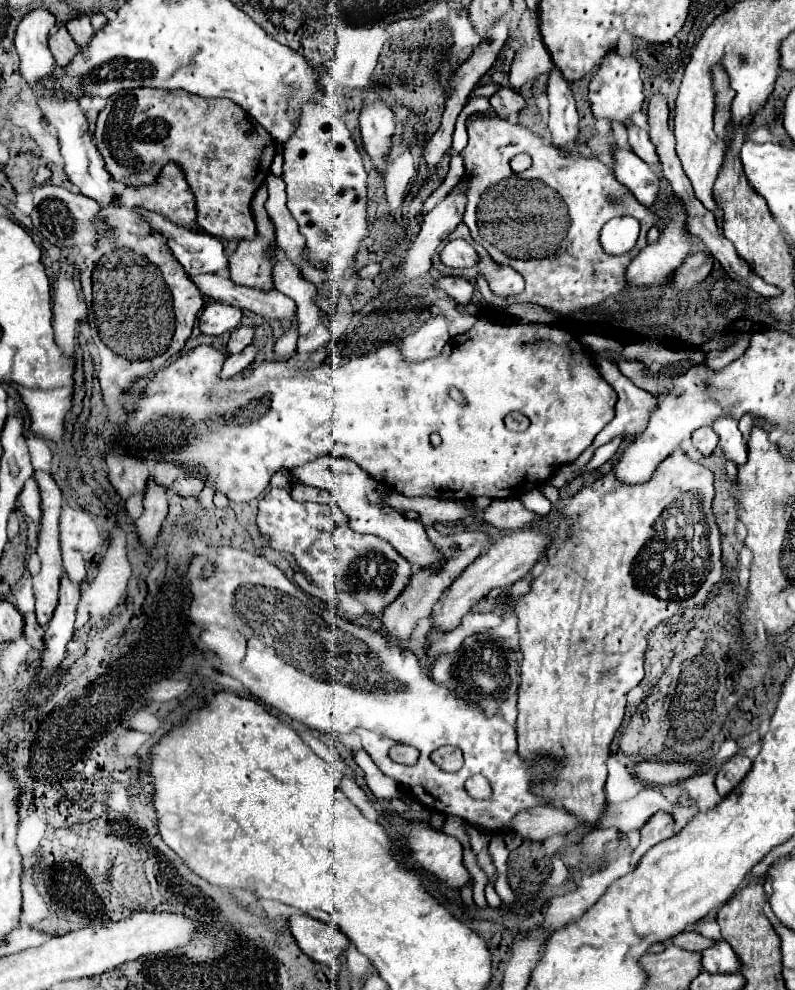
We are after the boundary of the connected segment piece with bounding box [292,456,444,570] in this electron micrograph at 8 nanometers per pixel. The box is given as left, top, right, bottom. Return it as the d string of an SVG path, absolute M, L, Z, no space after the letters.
M332 456L316 458L316 462L308 462L308 466L304 466L304 468L300 466L300 470L294 470L292 474L308 486L328 490L334 496L336 506L344 514L348 514L352 530L362 532L362 534L374 534L374 536L388 540L414 568L434 570L434 566L438 566L438 562L444 562L444 558L440 558L440 550L426 536L422 522L408 520L400 512L384 506L382 496L374 492L376 480L368 478L368 474L364 474L364 470L360 470L360 466L356 466L354 462L348 462L346 458L332 458Z

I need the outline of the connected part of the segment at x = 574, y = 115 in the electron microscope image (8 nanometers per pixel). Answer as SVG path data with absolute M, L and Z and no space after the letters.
M554 70L550 74L548 100L550 100L548 128L552 132L552 140L558 148L562 148L566 154L570 154L570 150L564 148L564 144L572 142L578 134L578 112L574 106L570 86L558 70Z

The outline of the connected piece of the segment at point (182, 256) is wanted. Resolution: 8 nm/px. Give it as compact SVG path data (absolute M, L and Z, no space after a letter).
M146 214L148 222L168 238L168 246L174 258L184 266L188 276L216 274L228 268L228 258L224 246L218 238L212 238L204 232L190 232L176 228L160 214Z

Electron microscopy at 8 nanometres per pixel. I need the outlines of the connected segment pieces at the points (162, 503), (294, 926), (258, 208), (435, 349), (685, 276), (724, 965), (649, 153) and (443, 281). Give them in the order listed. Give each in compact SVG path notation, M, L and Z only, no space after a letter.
M148 480L148 490L144 494L144 512L136 520L136 530L140 536L142 546L150 552L154 548L156 536L160 534L162 520L168 514L168 502L166 502L166 490L154 486L152 480Z
M304 914L288 916L288 928L300 950L318 964L336 964L338 956L348 946L348 938L338 930L338 926Z
M262 186L252 202L252 212L258 226L256 238L252 242L240 242L236 252L230 256L230 278L236 284L252 288L272 288L270 260L264 256L264 250L274 242L274 226L264 210L266 198L268 192L266 186Z
M430 316L418 332L400 342L400 352L406 362L422 362L438 356L448 338L448 320L444 316Z
M704 252L692 254L684 260L684 266L680 266L676 274L672 274L672 282L678 290L692 290L712 272L712 266L714 266L714 258L710 254Z
M716 940L714 946L706 948L700 952L702 954L702 968L706 972L738 972L740 968L740 960L734 954L734 950L730 948L728 942L724 940Z
M628 124L626 130L628 130L628 144L630 144L632 152L636 156L640 156L646 164L658 166L658 154L656 154L654 144L650 142L648 132L642 130L642 128L638 128L638 126L634 126L634 124Z
M442 276L436 280L434 284L438 290L446 292L448 296L452 296L458 302L458 311L464 312L464 307L467 306L474 294L474 284L470 280L458 278L458 276Z

